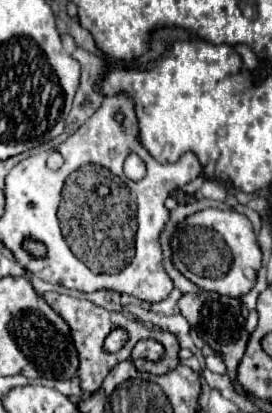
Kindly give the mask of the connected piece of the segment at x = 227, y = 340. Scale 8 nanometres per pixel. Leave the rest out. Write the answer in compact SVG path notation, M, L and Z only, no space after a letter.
M196 292L196 294L182 294L182 298L178 300L178 308L182 312L182 316L190 322L192 330L208 344L212 346L214 350L218 350L218 354L224 358L226 362L226 368L228 368L228 376L232 380L232 384L236 386L238 392L242 392L240 384L238 384L238 378L236 378L236 370L238 370L238 364L246 352L246 344L248 344L248 336L246 336L246 330L244 330L244 314L242 314L242 308L240 308L240 302L236 298L230 298L230 296L222 296L222 294L216 294L216 292Z

